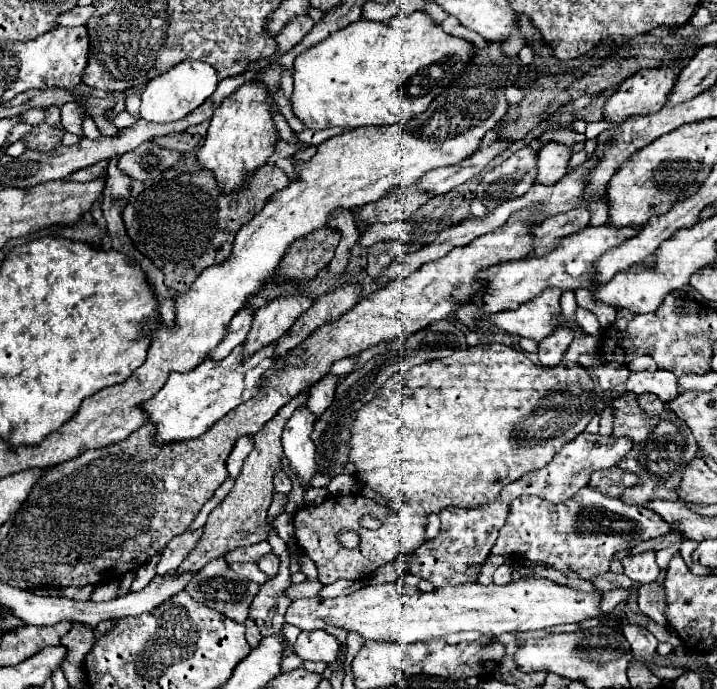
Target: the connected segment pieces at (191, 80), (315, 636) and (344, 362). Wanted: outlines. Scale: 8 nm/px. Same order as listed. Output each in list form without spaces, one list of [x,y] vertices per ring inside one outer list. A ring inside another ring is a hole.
[[[194,59],[180,61],[178,65],[174,65],[166,73],[154,77],[146,85],[146,89],[142,91],[140,117],[146,121],[154,121],[154,123],[178,121],[182,117],[186,117],[190,111],[194,111],[196,107],[200,107],[216,91],[216,85],[218,85],[218,77],[210,65],[206,65],[202,61],[194,61]]]
[[[302,631],[294,643],[294,653],[302,661],[334,661],[336,639],[326,631]]]
[[[352,357],[340,359],[340,361],[334,362],[329,373],[332,375],[346,375],[346,373],[350,373],[354,369],[354,363],[356,363],[356,359],[352,359]]]

